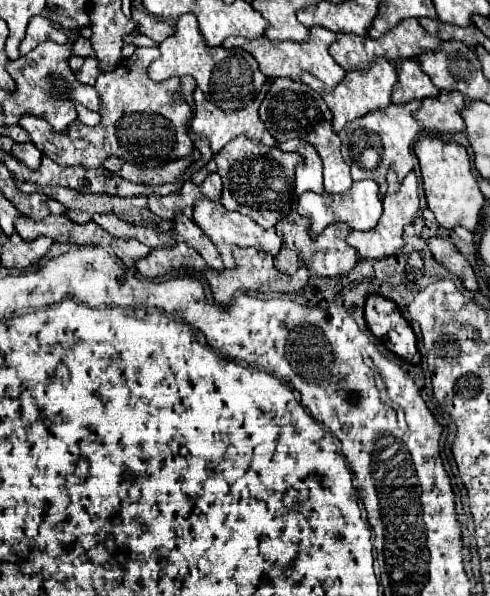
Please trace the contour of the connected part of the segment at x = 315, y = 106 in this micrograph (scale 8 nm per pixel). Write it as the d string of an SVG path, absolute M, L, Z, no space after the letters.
M274 79L270 85L262 105L260 105L260 119L270 131L276 141L288 141L294 137L304 139L306 143L314 145L322 163L324 163L324 191L326 193L346 193L352 187L350 167L344 163L340 155L340 139L332 129L332 111L324 103L324 99L300 81L290 79Z

